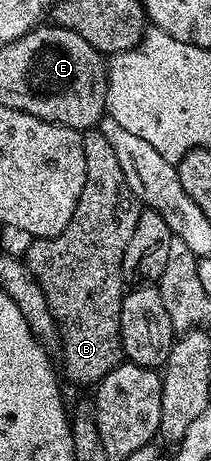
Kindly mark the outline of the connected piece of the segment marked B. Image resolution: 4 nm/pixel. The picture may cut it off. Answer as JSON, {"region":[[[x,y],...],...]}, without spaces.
{"region":[[[101,129],[85,131],[82,143],[86,184],[76,212],[60,236],[33,239],[24,261],[46,297],[57,337],[62,337],[62,366],[67,376],[78,386],[94,388],[124,358],[120,336],[124,248],[136,232],[143,207],[128,188],[128,180],[120,172],[120,160],[116,160],[116,152],[104,140]]]}

